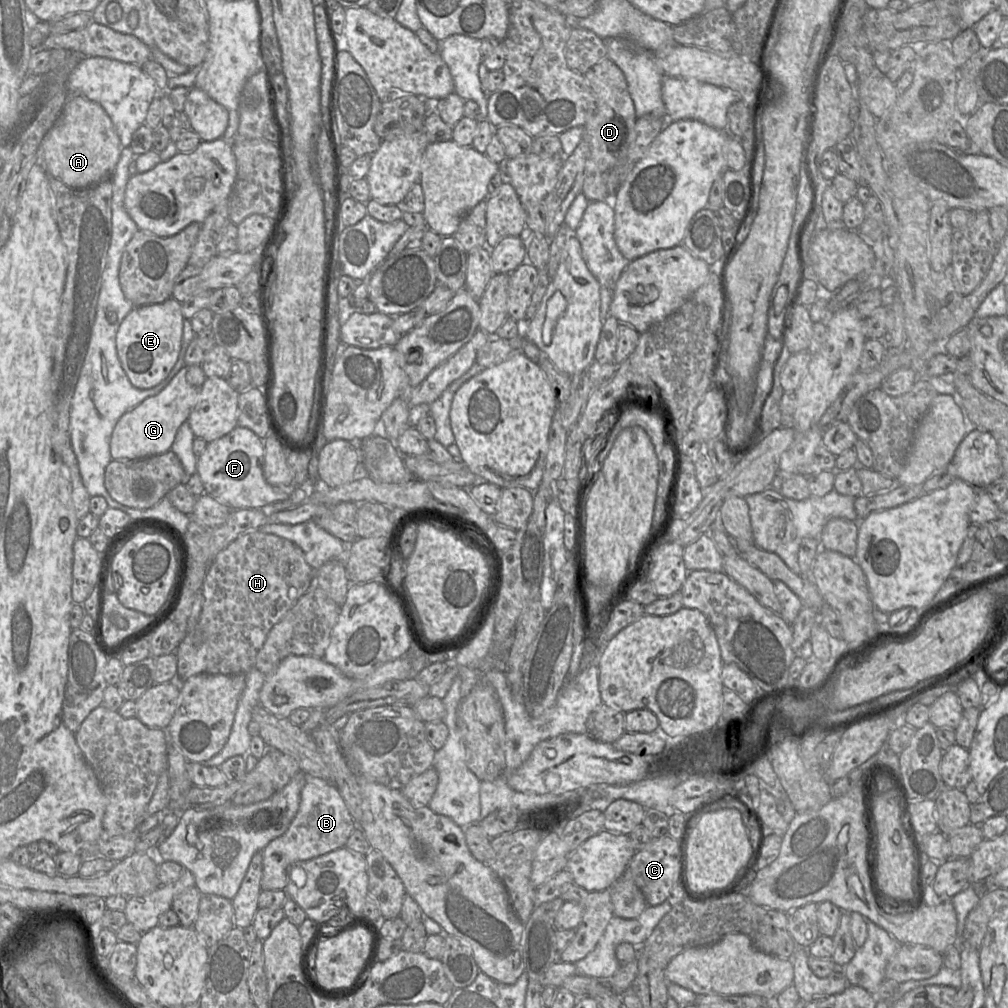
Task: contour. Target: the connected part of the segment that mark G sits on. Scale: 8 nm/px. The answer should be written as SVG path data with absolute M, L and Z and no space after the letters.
M184 365L159 394L145 399L127 411L116 424L110 441L113 460L137 460L160 455L171 450L180 426L188 421L206 380L201 365Z

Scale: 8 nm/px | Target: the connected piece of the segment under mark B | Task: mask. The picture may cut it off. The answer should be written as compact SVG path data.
M305 774L305 784L300 793L300 802L297 814L288 829L281 836L270 841L262 850L263 871L261 890L285 890L287 886L287 868L297 862L306 861L345 847L346 841L356 828L356 823L351 817L347 806L333 783L321 778Z

